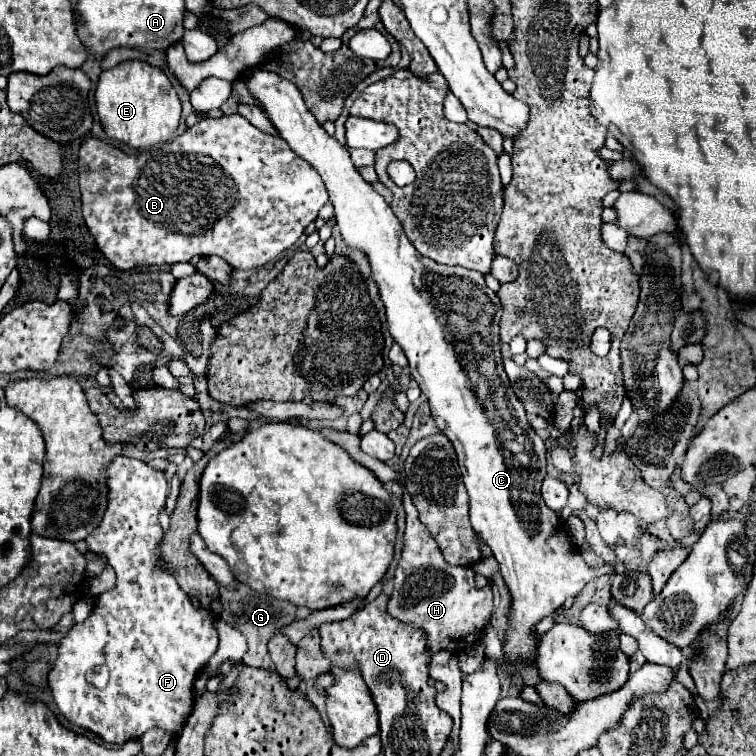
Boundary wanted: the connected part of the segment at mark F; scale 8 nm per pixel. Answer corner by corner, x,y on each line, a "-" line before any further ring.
118,456
108,468
108,488
110,494
104,520
86,542
92,552
108,558
108,564
116,570
118,582
112,590
98,596
92,616
82,624
74,624
62,638
58,660
48,674
48,682
58,710
68,722
94,732
108,744
124,744
140,738
150,728
164,728
172,734
184,730
194,708
194,678
216,652
218,632
214,628
214,614
206,608
194,608
188,594
178,586
164,564
160,564
160,542
164,532
158,514
168,498
164,474
142,460

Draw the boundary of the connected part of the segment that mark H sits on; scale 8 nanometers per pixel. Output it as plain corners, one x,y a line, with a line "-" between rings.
406,486
404,490
404,508
406,508
406,534
404,550
394,574
394,592
388,600
388,614
402,620
426,634
426,650
436,654
440,650
462,652
466,646
472,646
482,630
490,624
492,616
492,588
474,586
474,570
466,566
450,566
436,540
430,536
426,526
418,520
418,510
412,504

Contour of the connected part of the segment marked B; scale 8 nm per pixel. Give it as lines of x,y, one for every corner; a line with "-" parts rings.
240,114
222,116
218,120
200,118
198,124
192,126
190,130
186,130
182,136
174,138
172,142
164,142
162,146
148,148
140,154
126,154
108,142
102,142
96,138
86,138
80,146
78,156
80,156
78,158
78,176
80,176
84,222
96,242
96,248
118,270
132,270
136,266
162,266
162,264
188,262
192,256
210,256
210,254
224,258
236,270
254,270
254,268
260,268
266,262
274,260
286,248
290,248
304,234
304,228
316,220
318,210
328,202
328,192
326,192
324,184
320,182
318,172
310,164
306,164
300,156
296,156
280,136
266,136
266,134
258,132
258,128
254,128

